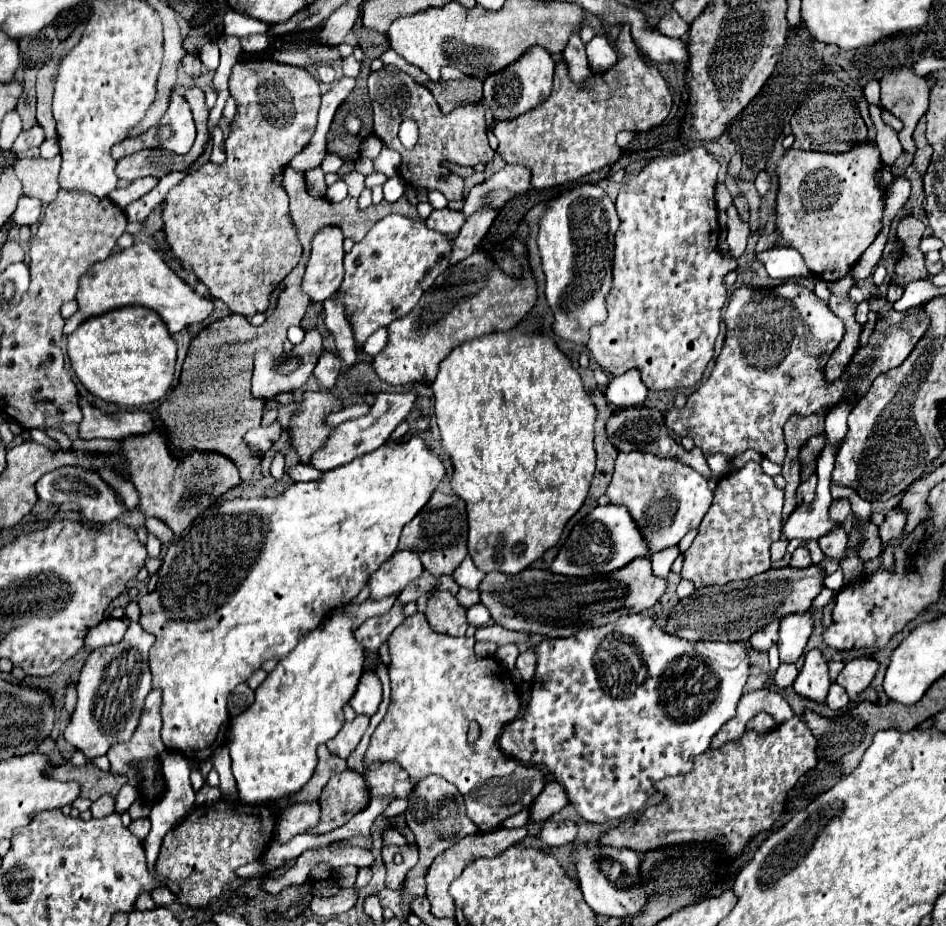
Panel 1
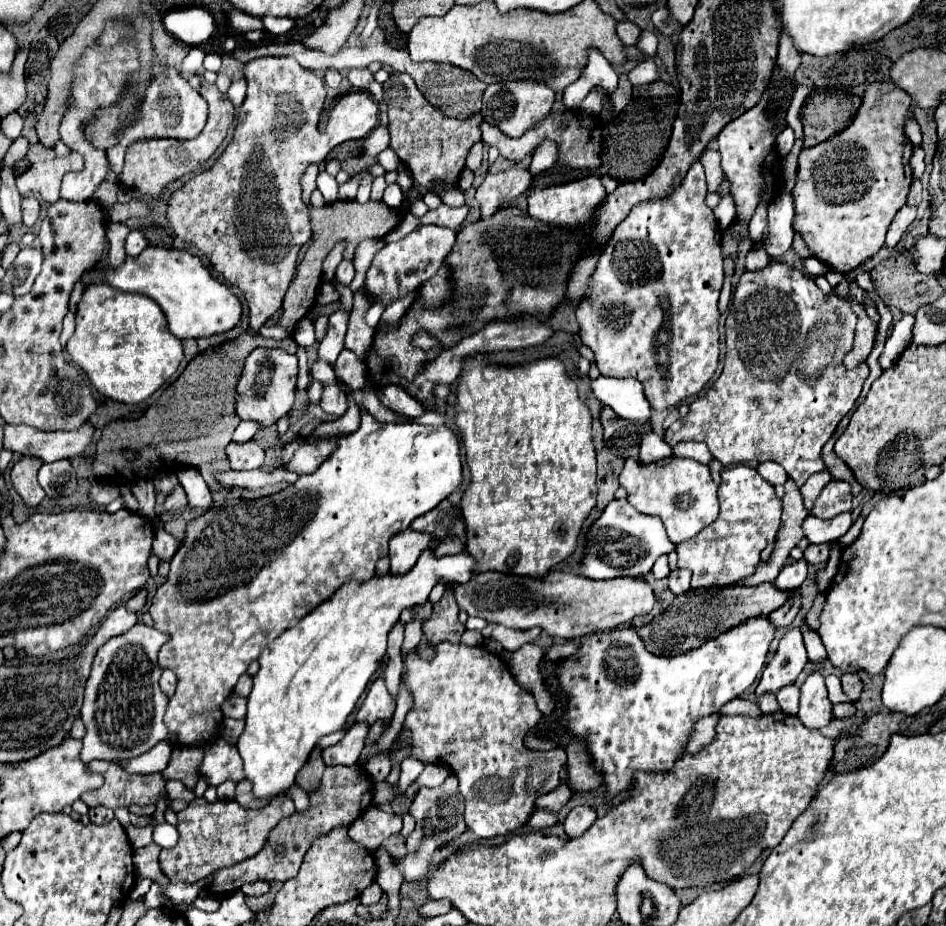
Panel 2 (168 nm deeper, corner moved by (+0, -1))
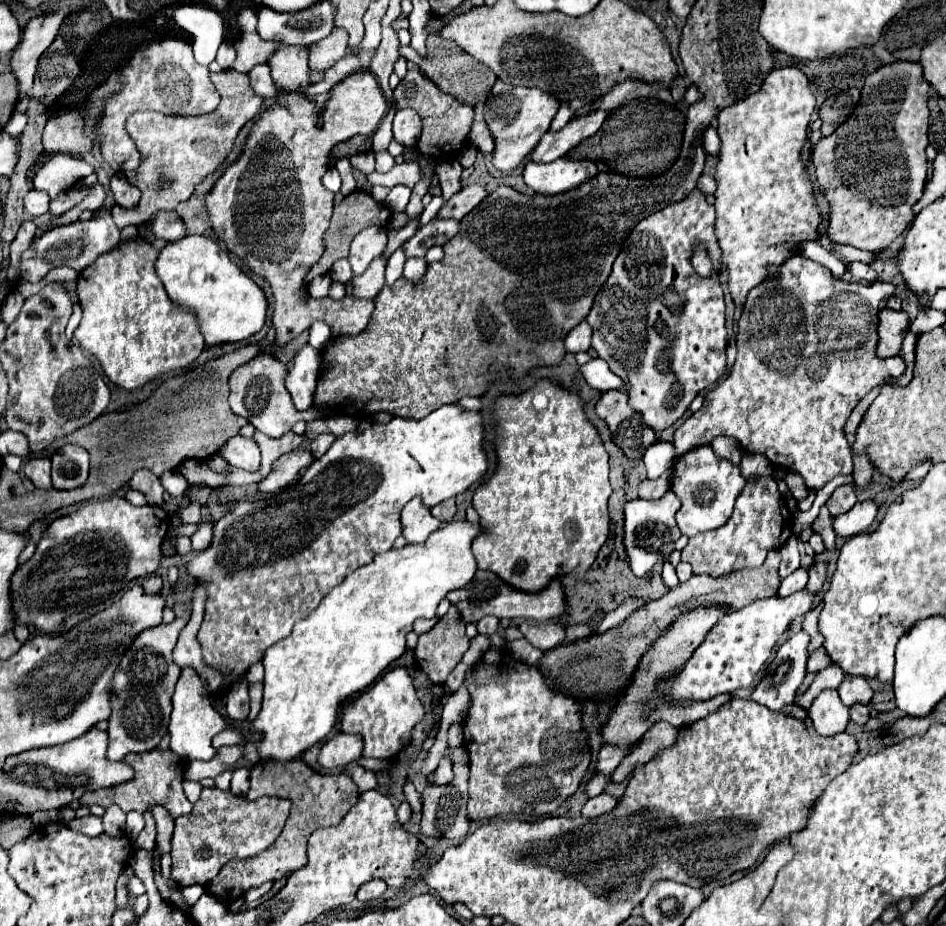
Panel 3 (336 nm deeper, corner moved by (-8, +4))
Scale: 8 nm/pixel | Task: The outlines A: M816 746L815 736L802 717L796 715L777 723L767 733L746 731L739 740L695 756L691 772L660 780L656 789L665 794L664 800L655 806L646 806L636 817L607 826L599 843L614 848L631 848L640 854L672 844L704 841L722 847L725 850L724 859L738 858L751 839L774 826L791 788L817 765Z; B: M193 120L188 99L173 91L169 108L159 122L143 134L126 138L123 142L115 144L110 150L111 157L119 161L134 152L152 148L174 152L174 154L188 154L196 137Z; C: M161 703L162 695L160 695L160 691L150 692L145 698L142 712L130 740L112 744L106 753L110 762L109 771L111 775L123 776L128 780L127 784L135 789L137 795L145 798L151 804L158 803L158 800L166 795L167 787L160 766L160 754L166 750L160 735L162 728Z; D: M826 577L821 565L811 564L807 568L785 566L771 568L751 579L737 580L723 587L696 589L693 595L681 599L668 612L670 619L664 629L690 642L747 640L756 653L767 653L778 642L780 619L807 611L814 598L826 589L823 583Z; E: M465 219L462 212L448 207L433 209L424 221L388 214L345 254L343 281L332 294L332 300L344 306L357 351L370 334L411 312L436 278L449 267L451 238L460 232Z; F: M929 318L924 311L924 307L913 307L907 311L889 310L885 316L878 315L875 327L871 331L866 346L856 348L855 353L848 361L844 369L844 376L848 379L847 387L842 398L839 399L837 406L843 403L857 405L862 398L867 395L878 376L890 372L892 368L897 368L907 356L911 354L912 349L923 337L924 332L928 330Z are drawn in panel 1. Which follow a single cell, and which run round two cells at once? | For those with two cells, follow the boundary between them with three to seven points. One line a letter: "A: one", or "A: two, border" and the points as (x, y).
A: one
B: one
C: one
D: two, border (779, 620), (773, 619), (746, 639)
E: two, border (424, 221), (431, 230), (446, 234), (450, 238)
F: one

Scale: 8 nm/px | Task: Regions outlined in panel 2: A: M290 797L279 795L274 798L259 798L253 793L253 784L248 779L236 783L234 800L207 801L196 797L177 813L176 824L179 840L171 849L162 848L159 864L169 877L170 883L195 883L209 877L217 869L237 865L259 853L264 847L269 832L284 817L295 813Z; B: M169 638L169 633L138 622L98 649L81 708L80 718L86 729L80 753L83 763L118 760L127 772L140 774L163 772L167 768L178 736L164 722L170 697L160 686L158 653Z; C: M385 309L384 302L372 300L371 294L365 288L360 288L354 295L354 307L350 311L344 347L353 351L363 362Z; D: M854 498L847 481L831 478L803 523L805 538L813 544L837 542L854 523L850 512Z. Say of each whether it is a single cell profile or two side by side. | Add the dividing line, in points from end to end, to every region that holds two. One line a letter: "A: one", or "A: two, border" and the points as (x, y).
A: two, border (272, 798), (262, 807), (246, 807), (234, 800)
B: two, border (174, 745), (169, 740), (164, 739), (137, 756), (118, 760)
C: two, border (373, 300), (366, 311), (365, 320), (374, 329)
D: two, border (849, 512), (841, 512), (828, 519), (810, 514)

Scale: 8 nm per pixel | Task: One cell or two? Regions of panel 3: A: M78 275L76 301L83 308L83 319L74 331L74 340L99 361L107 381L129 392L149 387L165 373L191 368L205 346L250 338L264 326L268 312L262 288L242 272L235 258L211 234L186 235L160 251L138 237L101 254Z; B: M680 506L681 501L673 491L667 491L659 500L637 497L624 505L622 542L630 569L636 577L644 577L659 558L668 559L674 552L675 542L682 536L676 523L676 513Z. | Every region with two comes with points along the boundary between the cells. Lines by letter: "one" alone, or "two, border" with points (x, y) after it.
A: two, border (158, 251), (153, 263), (157, 277), (168, 297), (194, 316), (206, 345)
B: one

